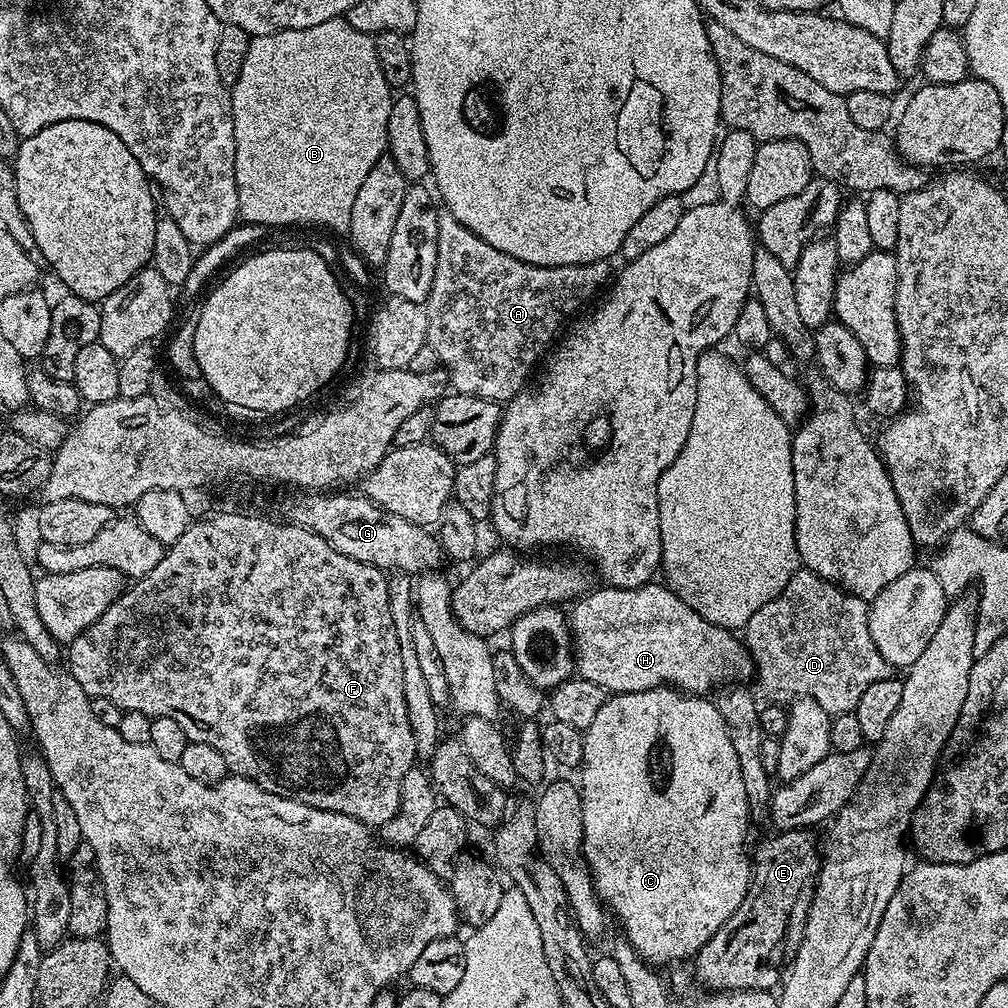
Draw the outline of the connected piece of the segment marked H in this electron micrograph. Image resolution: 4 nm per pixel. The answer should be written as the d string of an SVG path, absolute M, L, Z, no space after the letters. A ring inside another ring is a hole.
M649 582L643 584L640 588L613 588L611 586L600 586L595 590L589 591L583 598L575 601L571 605L572 616L570 612L570 636L576 639L576 648L574 647L574 668L578 673L579 679L589 680L598 686L602 686L605 693L619 694L622 692L641 692L642 690L650 690L651 688L670 687L675 688L685 694L708 694L715 684L719 686L732 686L737 682L748 682L744 680L752 680L754 676L754 663L752 656L748 652L747 647L739 635L733 634L729 629L722 626L714 626L710 622L706 622L706 618L702 618L702 614L698 614L690 606L686 606L686 602L682 602L682 598L678 598L678 594L674 594L671 588L663 583Z

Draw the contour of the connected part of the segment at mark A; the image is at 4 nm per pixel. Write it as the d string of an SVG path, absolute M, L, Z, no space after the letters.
M447 210L441 211L438 218L438 270L434 270L434 286L430 286L430 294L426 301L429 316L427 347L434 350L437 361L442 365L444 371L448 373L449 385L462 396L473 396L474 398L495 400L497 402L511 401L512 397L518 395L525 385L529 383L528 375L531 374L532 367L539 362L540 355L544 351L547 353L553 341L561 335L560 327L563 326L564 319L567 316L574 315L587 300L593 299L592 301L595 301L601 295L600 287L604 283L604 287L609 283L610 277L614 272L614 268L611 268L610 265L611 263L608 260L595 260L589 264L539 268L533 264L522 262L510 254L502 254L502 250L494 250L494 246L490 246L490 242L482 242L482 238L478 238L478 234L466 230L466 226L462 226L462 222L458 222L458 218L454 218L454 214L450 214Z

